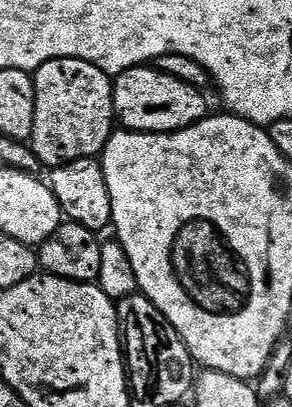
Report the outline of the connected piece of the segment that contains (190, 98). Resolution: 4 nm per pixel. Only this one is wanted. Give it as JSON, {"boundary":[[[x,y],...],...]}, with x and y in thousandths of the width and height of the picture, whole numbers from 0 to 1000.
{"boundary":[[[524,160],[459,162],[387,194],[390,204],[390,285],[428,317],[469,319],[479,329],[586,329],[627,319],[685,292],[709,287],[705,231],[675,221],[658,206],[630,206],[630,197],[603,197],[575,177],[531,167]]]}

